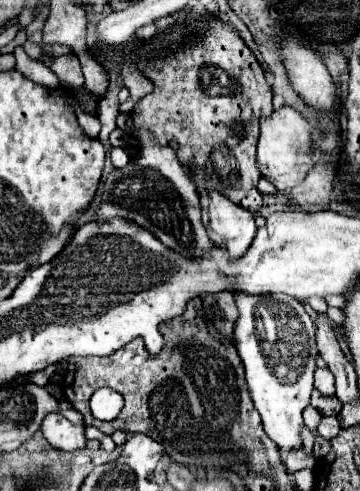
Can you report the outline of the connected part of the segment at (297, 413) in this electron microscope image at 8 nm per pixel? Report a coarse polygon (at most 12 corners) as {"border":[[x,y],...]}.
{"border":[[234,292],[234,342],[264,430],[302,444],[314,322]]}

